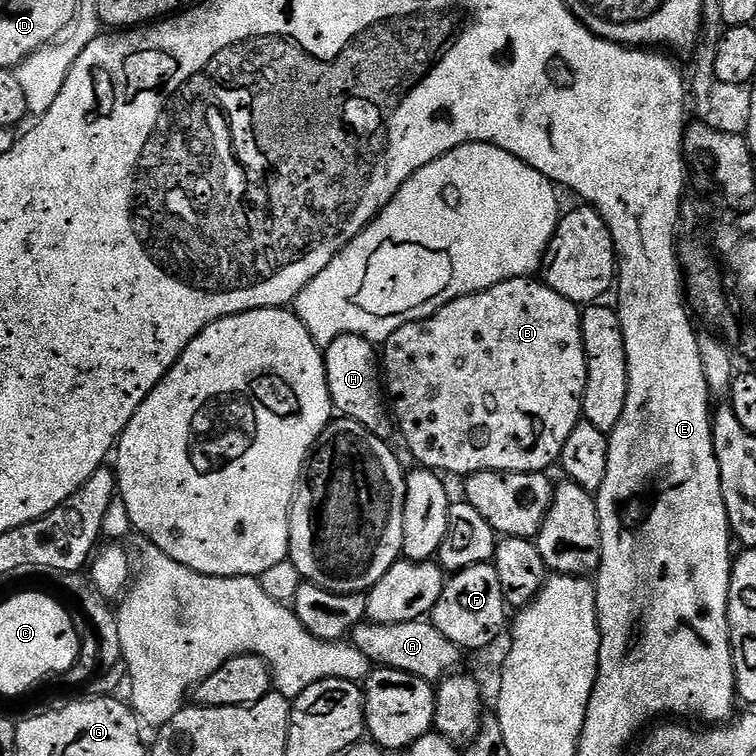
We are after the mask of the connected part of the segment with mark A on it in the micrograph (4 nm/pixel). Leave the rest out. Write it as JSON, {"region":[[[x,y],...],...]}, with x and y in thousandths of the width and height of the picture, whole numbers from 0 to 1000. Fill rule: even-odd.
{"region":[[[565,819],[526,823],[525,825],[495,825],[483,823],[467,831],[464,851],[470,852],[493,880],[509,884],[525,884],[548,892],[567,902],[581,902],[589,894],[604,888],[603,877],[611,868],[611,860],[590,839],[585,839]]]}

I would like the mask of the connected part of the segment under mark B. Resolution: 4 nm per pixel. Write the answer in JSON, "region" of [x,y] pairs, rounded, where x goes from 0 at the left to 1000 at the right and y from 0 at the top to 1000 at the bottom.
{"region":[[[683,365],[677,370],[665,370],[653,378],[648,378],[636,386],[628,386],[620,392],[612,392],[604,397],[597,397],[590,405],[585,405],[585,410],[575,413],[569,421],[562,423],[549,423],[537,431],[532,431],[526,437],[521,437],[521,442],[516,442],[513,450],[505,455],[505,508],[511,515],[511,529],[516,536],[516,544],[521,552],[522,565],[532,575],[532,583],[545,597],[546,610],[554,618],[570,619],[578,627],[589,627],[587,624],[599,624],[607,632],[618,632],[628,627],[628,624],[717,624],[724,626],[729,614],[734,615],[743,601],[743,590],[749,590],[749,579],[754,579],[754,574],[759,574],[759,563],[770,560],[772,548],[772,522],[775,521],[775,500],[778,499],[778,480],[775,479],[775,463],[770,452],[770,426],[767,425],[770,413],[759,399],[754,399],[749,394],[743,394],[743,389],[738,389],[733,384],[728,384],[728,378],[722,378],[713,369],[700,368],[697,365]]]}

